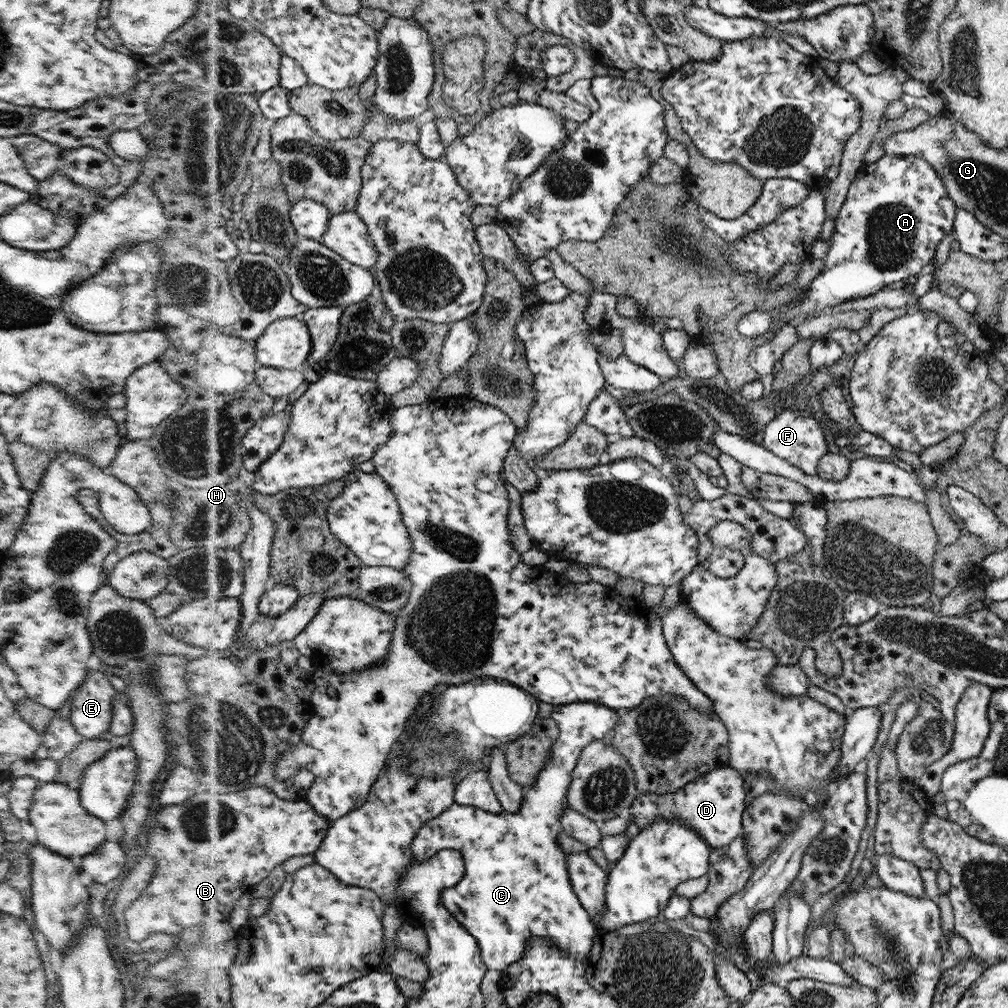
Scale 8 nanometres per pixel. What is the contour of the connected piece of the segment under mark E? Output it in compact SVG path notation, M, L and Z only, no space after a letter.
M90 671L70 698L70 721L80 736L98 739L109 732L117 691L102 671Z

